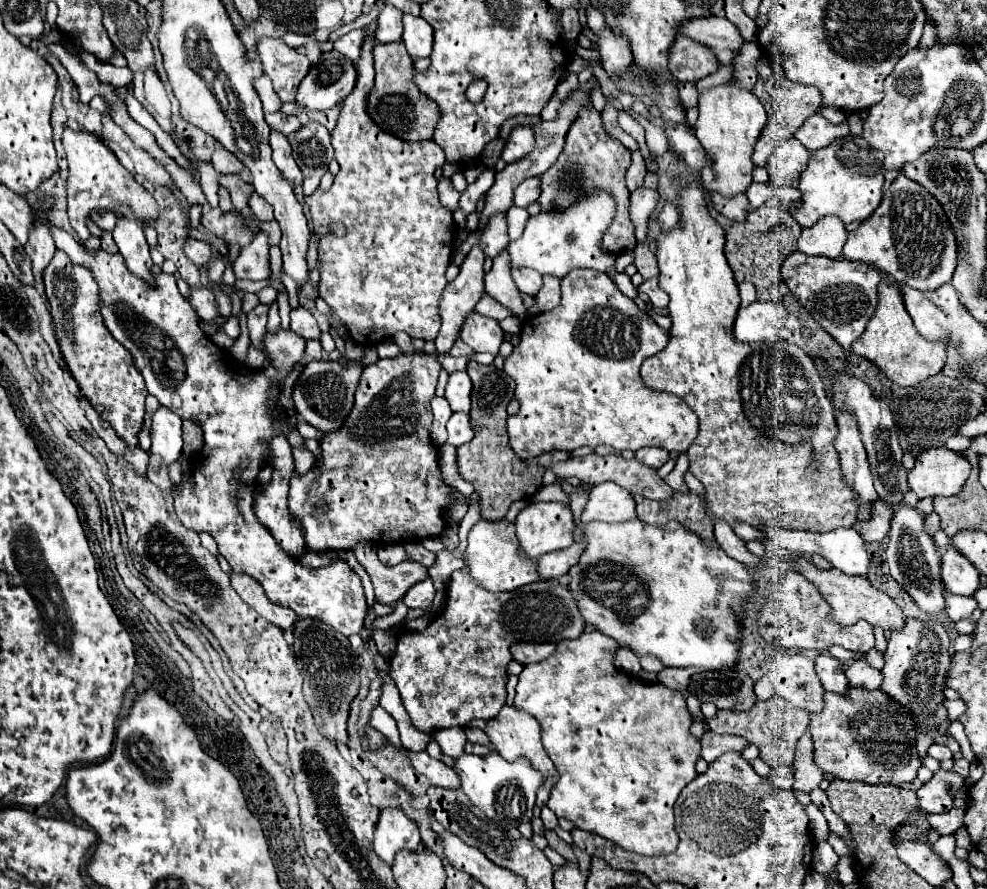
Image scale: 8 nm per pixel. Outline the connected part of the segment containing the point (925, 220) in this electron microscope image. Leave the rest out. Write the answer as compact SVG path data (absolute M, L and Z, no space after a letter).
M900 173L896 177L896 181L888 187L888 191L884 191L884 197L882 197L882 203L878 205L878 209L868 219L864 219L858 229L848 233L842 257L848 261L870 263L870 265L878 267L882 273L886 273L890 279L894 279L898 283L908 283L914 289L934 291L940 285L952 281L952 275L954 275L956 263L958 263L958 241L956 241L954 229L952 229L952 223L948 221L938 199L926 187L918 185L916 181L912 181L904 173Z

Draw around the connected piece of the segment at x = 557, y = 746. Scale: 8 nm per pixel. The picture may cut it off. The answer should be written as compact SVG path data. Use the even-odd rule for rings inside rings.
M600 631L582 633L578 639L572 639L572 641L568 639L568 641L558 643L558 651L550 659L546 659L542 663L530 663L530 667L524 667L524 671L520 673L520 681L516 685L514 705L538 719L538 723L542 727L542 745L560 773L560 779L550 793L548 807L558 817L566 817L568 821L572 821L576 829L586 829L590 833L596 833L596 835L624 847L626 851L632 851L638 855L664 855L678 847L678 835L674 831L674 813L672 813L674 809L672 807L674 807L680 791L698 775L696 761L700 759L700 739L696 739L690 733L692 717L686 707L686 697L680 691L664 687L662 683L650 685L650 683L640 683L632 675L622 675L622 671L614 669L614 665L612 665L612 657L614 657L616 649L618 647L614 647L614 639L606 639L606 635L602 635Z

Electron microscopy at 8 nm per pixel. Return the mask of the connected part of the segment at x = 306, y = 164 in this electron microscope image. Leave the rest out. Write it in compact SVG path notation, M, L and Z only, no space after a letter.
M308 123L294 133L292 151L298 167L304 173L304 195L312 195L328 171L328 163L334 157L330 145L330 133L318 123Z

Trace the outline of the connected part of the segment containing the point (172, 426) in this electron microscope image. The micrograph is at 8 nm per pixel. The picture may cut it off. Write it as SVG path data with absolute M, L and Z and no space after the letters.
M158 407L152 417L152 447L150 453L158 455L166 467L178 461L182 453L182 419L166 407Z

